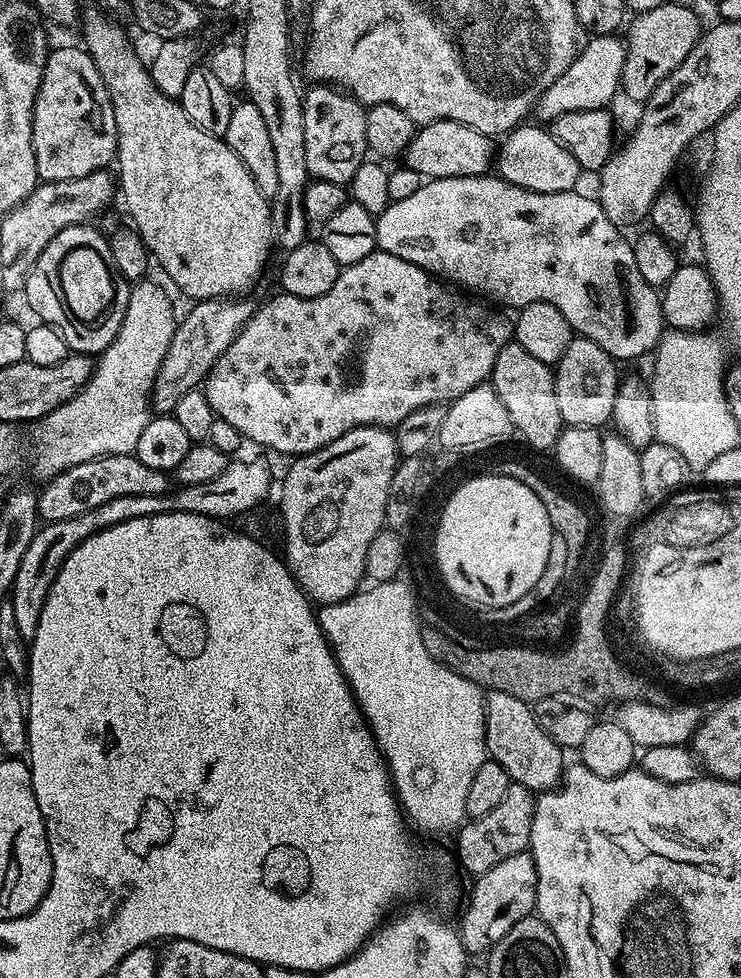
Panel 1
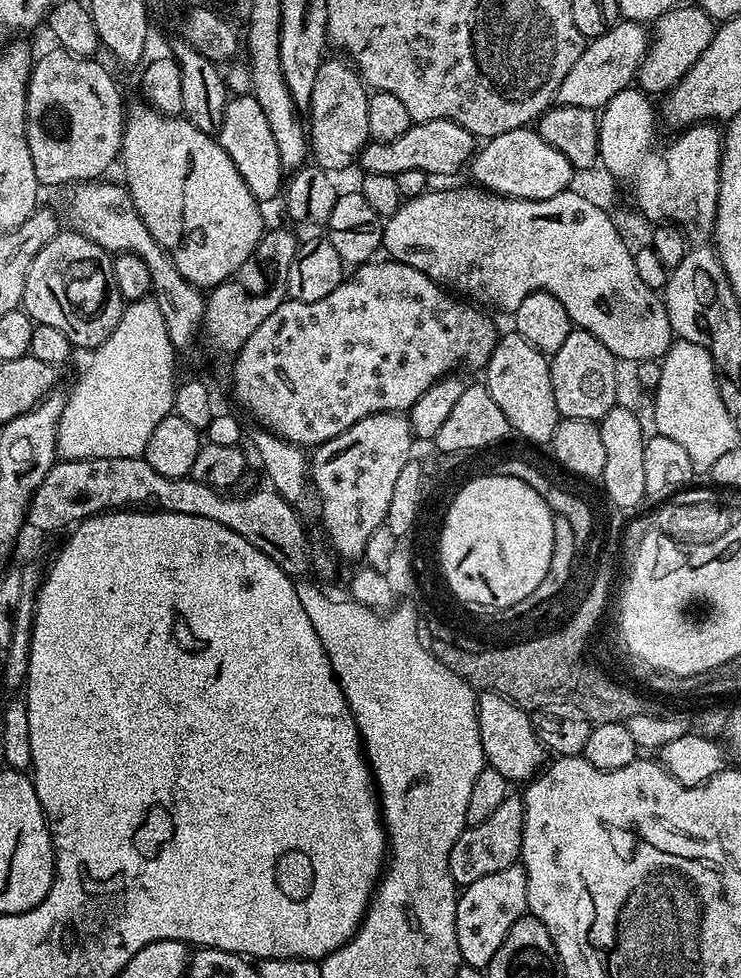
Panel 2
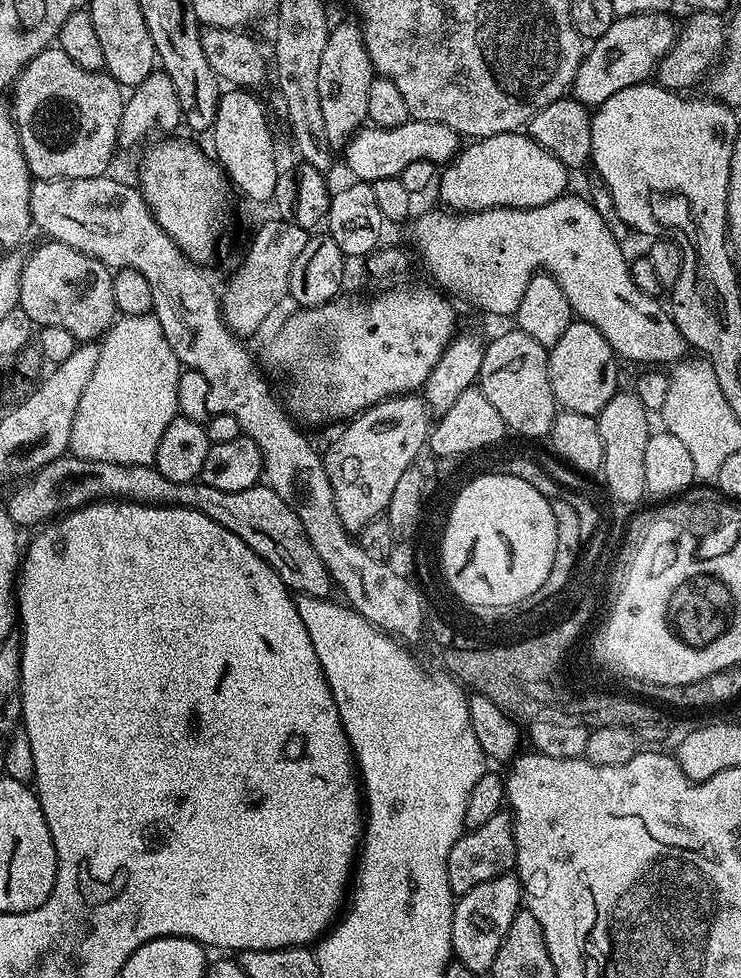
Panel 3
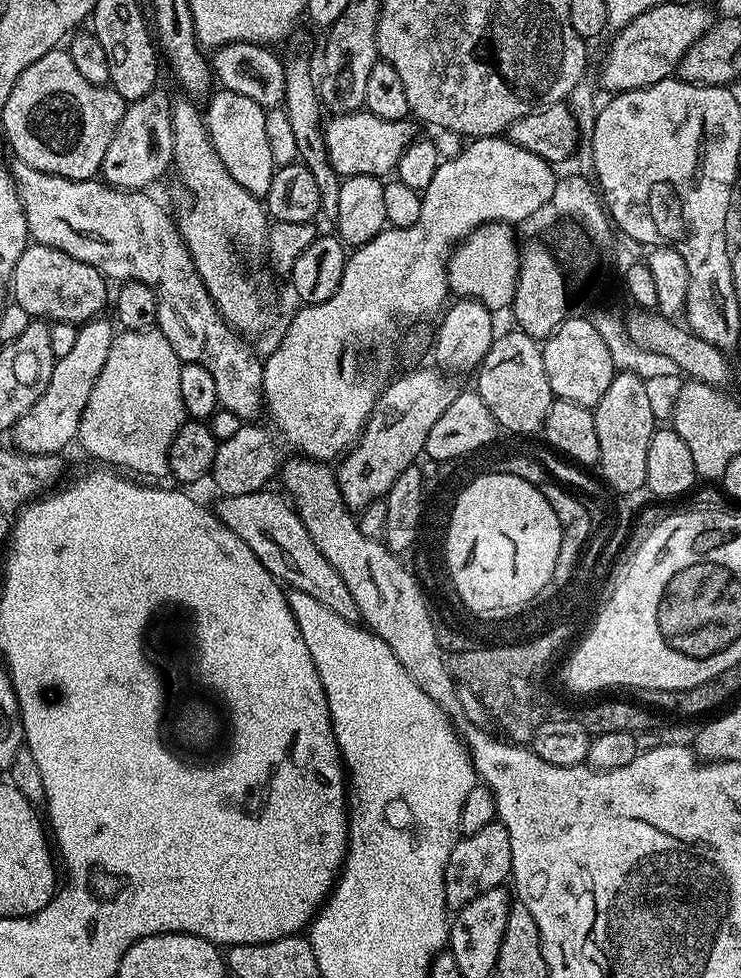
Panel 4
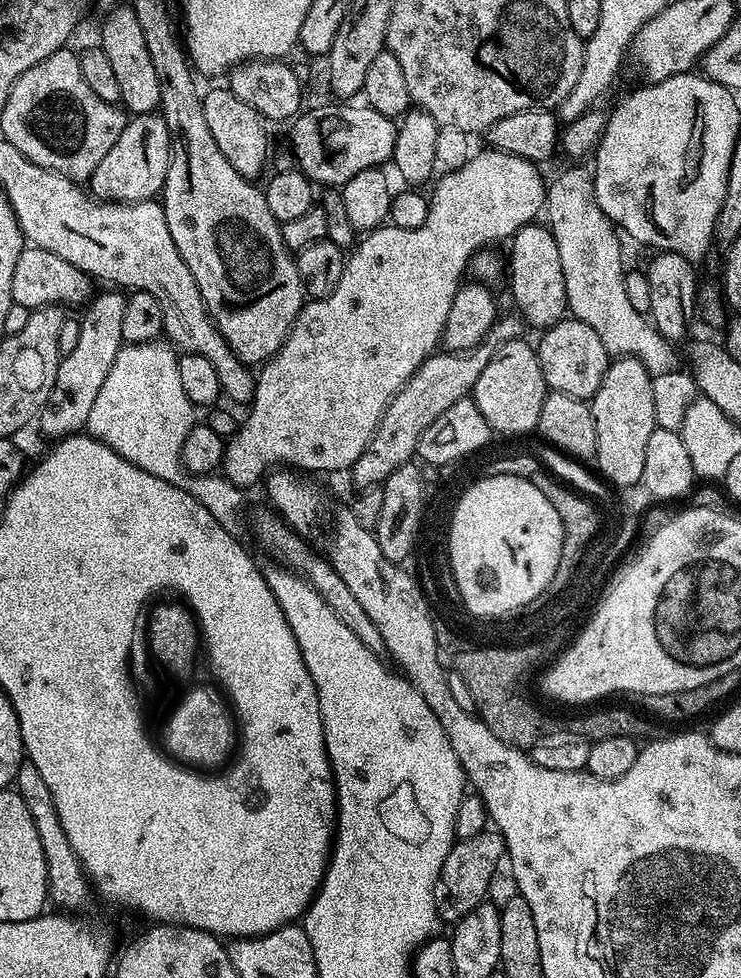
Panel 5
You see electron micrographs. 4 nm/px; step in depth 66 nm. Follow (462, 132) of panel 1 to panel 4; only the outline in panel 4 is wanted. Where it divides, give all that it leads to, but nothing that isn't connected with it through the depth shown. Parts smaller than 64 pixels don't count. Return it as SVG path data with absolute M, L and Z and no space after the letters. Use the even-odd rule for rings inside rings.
M367 110L336 114L331 119L324 124L326 154L330 158L330 166L342 178L358 174L384 178L395 173L402 154L418 136L417 125L411 119L387 120Z

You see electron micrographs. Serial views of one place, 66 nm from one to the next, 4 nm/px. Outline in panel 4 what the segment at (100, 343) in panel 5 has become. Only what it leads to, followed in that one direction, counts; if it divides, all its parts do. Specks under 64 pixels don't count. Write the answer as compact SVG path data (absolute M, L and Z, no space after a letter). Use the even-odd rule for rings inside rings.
M104 319L88 320L77 327L74 347L56 361L54 374L50 374L50 386L42 390L42 398L38 398L38 402L34 402L34 406L30 406L27 414L10 430L11 443L19 451L35 456L60 454L71 440L73 443L79 437L82 410L86 410L90 390L94 390L98 374L102 374L102 366L106 366L106 358L110 358L114 324L111 319Z

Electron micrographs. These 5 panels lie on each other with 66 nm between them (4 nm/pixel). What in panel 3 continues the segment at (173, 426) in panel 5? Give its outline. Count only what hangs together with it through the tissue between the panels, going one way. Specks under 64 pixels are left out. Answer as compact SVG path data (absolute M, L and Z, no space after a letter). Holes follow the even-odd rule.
M155 314L120 316L99 341L98 366L90 374L86 391L78 401L78 414L70 430L73 456L115 464L155 465L162 430L180 411L178 378L180 359L170 350Z

